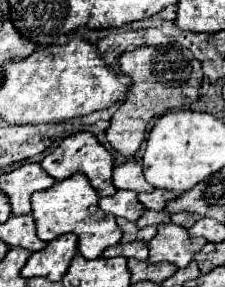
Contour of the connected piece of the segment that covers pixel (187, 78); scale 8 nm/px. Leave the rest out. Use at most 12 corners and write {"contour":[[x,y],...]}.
{"contour":[[181,46],[119,58],[133,78],[105,136],[133,156],[155,116],[199,100],[203,70]]}

